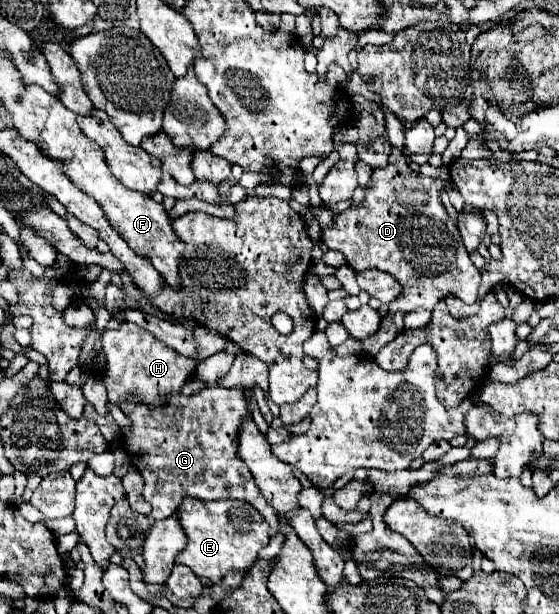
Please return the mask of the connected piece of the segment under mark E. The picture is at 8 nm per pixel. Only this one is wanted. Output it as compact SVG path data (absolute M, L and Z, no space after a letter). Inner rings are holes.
M184 497L180 507L176 509L176 517L188 537L188 543L182 553L178 553L176 563L190 567L194 575L210 583L222 581L224 573L228 571L248 569L256 561L258 551L268 545L270 527L252 505L240 501L240 515L234 513L234 507L236 503L228 499L202 501L194 497Z

